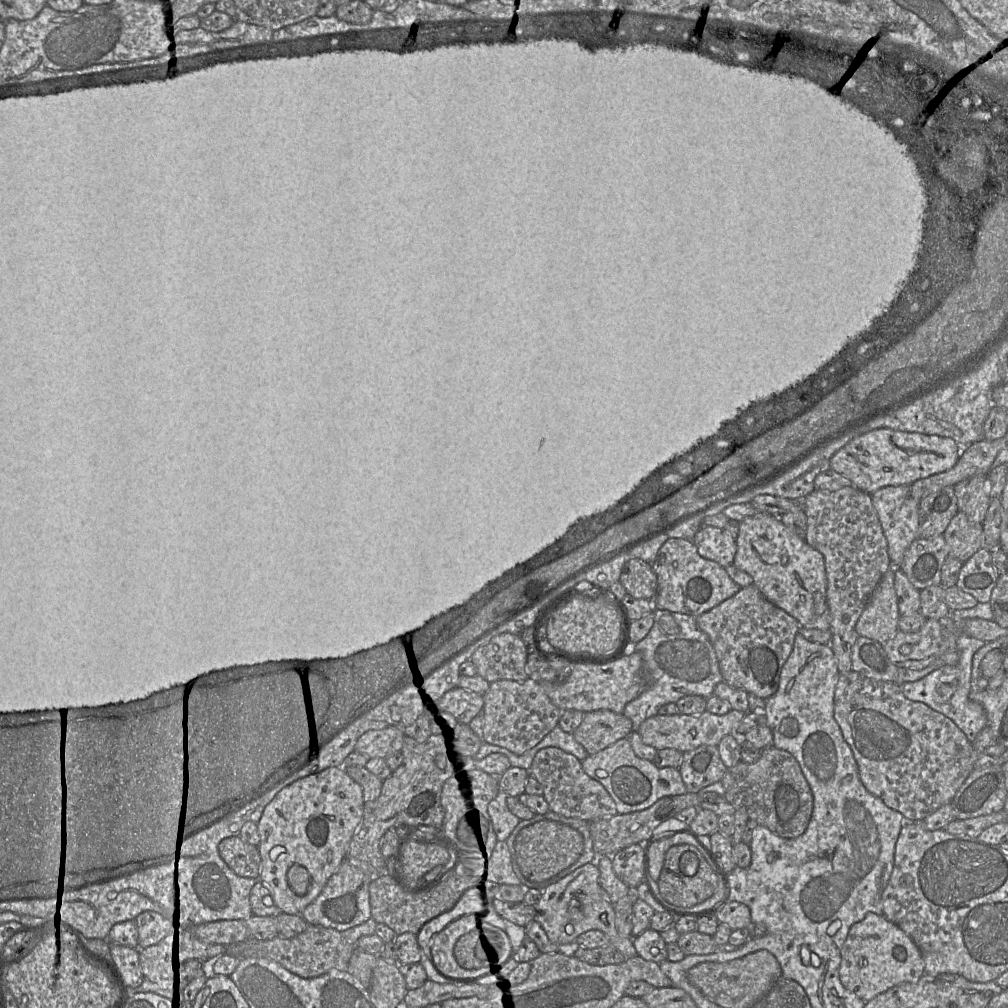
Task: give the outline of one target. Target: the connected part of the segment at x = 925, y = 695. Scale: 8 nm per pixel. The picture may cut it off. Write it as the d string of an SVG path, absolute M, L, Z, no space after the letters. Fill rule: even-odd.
M957 632L956 646L959 653L957 665L942 666L917 681L905 682L901 685L901 690L906 698L922 702L936 712L951 719L971 743L987 722L983 706L969 698L972 658L975 652L985 643L987 642L970 637L962 632Z

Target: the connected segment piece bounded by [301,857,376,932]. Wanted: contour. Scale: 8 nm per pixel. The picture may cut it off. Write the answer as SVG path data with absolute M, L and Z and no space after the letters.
M346 857L338 870L329 878L319 896L302 912L309 925L319 925L343 932L371 918L369 884L375 873L362 861Z

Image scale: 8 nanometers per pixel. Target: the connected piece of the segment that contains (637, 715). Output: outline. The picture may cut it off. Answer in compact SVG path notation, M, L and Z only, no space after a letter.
M655 610L651 630L634 645L634 650L642 655L644 690L623 711L632 721L633 731L638 731L643 721L657 715L661 706L690 695L709 698L714 695L715 686L724 681L708 635L698 628L696 618L690 615Z

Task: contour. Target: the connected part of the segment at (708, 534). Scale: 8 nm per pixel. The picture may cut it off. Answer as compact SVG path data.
M702 526L692 541L703 558L713 560L722 567L733 565L736 540L724 528Z

